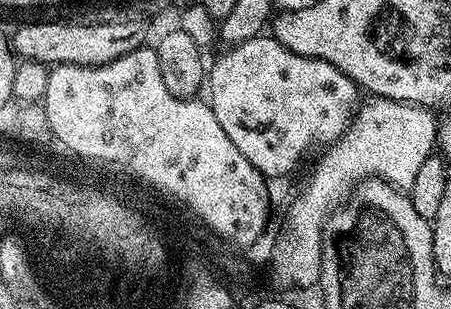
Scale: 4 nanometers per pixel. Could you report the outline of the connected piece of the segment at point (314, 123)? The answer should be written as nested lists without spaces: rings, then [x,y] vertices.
[[[271,36],[251,38],[245,42],[229,45],[225,50],[228,51],[213,66],[211,63],[206,74],[206,90],[212,93],[210,105],[214,116],[218,116],[218,124],[222,124],[222,129],[226,131],[226,136],[230,136],[232,143],[238,147],[238,152],[242,152],[242,156],[246,156],[246,160],[250,160],[250,164],[254,164],[254,168],[258,168],[258,172],[264,175],[265,179],[286,177],[303,160],[304,153],[312,146],[312,141],[316,141],[320,148],[327,148],[343,136],[344,131],[348,128],[348,123],[352,121],[352,116],[358,109],[362,94],[356,83],[351,82],[338,68],[334,68],[334,64],[326,64],[326,60],[298,56],[298,52],[290,52],[290,48],[286,48],[277,38]]]

